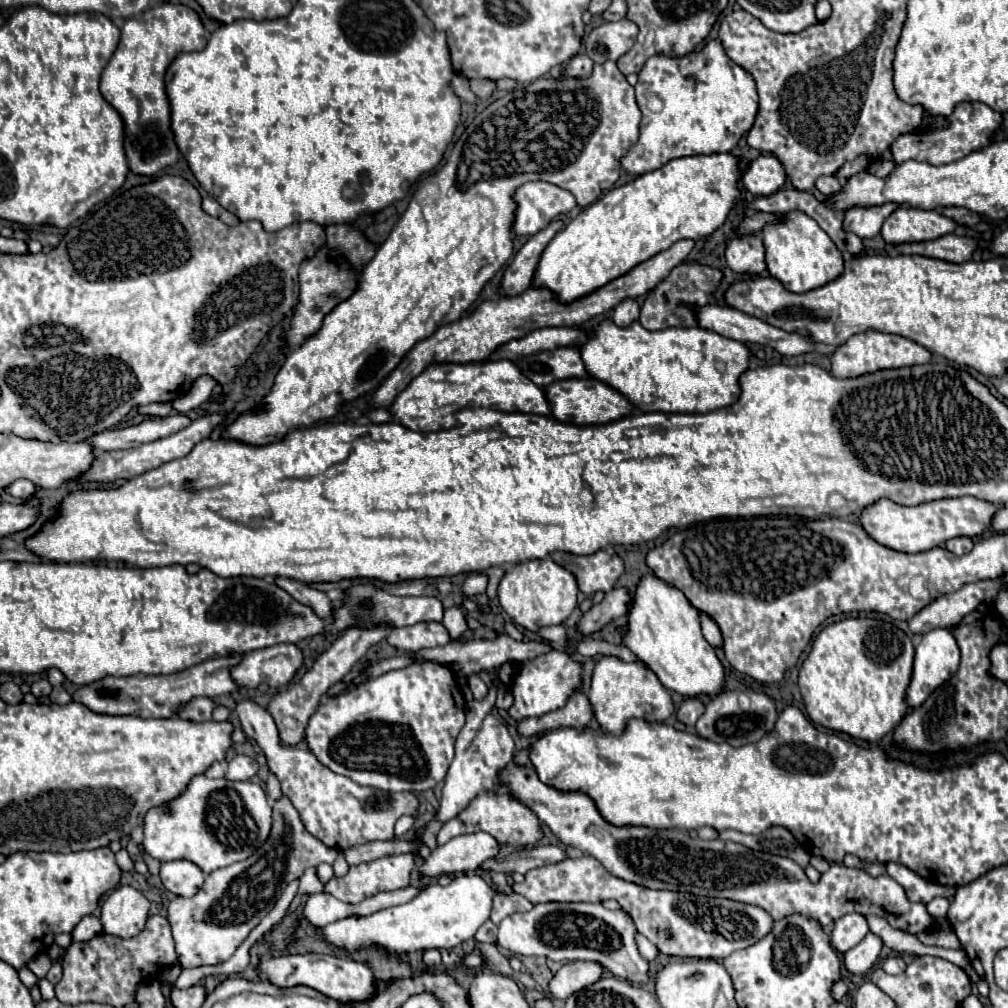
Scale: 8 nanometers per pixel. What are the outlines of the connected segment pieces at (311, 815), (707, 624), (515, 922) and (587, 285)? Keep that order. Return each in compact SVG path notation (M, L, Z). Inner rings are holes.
M241 700L237 704L237 716L243 732L263 750L269 770L281 782L283 794L299 812L307 832L325 846L345 850L373 840L391 840L393 826L401 816L419 816L419 800L413 792L383 792L371 786L359 786L351 778L333 774L329 768L319 764L319 760L307 748L283 746L271 714L263 706Z
M699 612L699 618L701 618L701 628L703 628L703 636L707 642L711 642L715 648L721 646L723 638L721 638L721 630L719 626L715 624L713 618L709 618L705 612Z
M537 904L531 912L511 914L499 924L497 944L523 956L545 956L553 962L595 960L615 976L631 982L647 982L649 966L635 946L635 924L623 910L607 910L603 904Z
M711 154L711 156L689 156L667 162L663 168L647 172L631 180L629 184L615 186L605 192L595 204L583 208L579 216L569 222L563 230L555 234L549 242L533 276L533 288L545 288L561 304L571 304L579 298L593 294L605 284L619 276L625 276L637 264L653 258L655 254L667 250L671 244L683 238L701 240L715 232L727 218L729 210L737 204L739 190L737 178L741 174L739 158L731 154Z

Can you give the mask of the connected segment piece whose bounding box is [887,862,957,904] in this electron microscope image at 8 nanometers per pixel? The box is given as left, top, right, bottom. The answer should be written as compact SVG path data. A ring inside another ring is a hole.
M889 862L889 864L887 864L887 874L905 888L905 894L907 894L907 898L909 898L911 902L929 904L929 902L931 902L933 898L937 898L937 896L951 900L951 898L955 896L955 892L957 892L957 888L941 886L941 884L935 884L935 882L929 882L929 880L921 878L919 874L915 874L913 870L909 870L909 868L903 866L903 864Z

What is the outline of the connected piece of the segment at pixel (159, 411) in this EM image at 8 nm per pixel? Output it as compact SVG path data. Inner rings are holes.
M169 402L167 404L147 404L147 406L139 408L139 414L147 414L147 416L155 416L155 418L165 418L165 416L169 416L171 410L173 408L171 408Z

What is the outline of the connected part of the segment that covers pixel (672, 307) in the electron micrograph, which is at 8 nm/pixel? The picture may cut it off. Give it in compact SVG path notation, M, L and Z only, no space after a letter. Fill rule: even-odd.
M679 264L655 290L649 292L643 308L641 308L641 326L647 330L663 330L663 328L671 328L671 326L683 326L689 328L693 326L693 310L683 306L683 304L693 304L695 306L703 306L709 302L715 302L709 294L711 290L721 282L723 274L719 270L713 268L703 268L699 264Z

